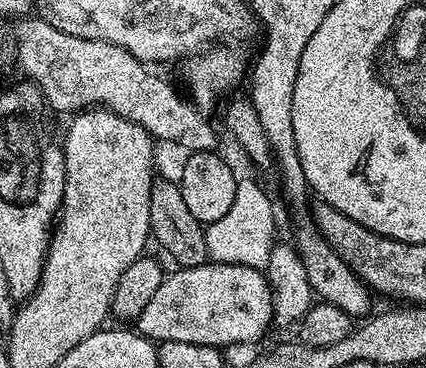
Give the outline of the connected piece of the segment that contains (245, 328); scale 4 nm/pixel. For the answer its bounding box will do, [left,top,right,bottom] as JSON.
[135,261,273,347]

